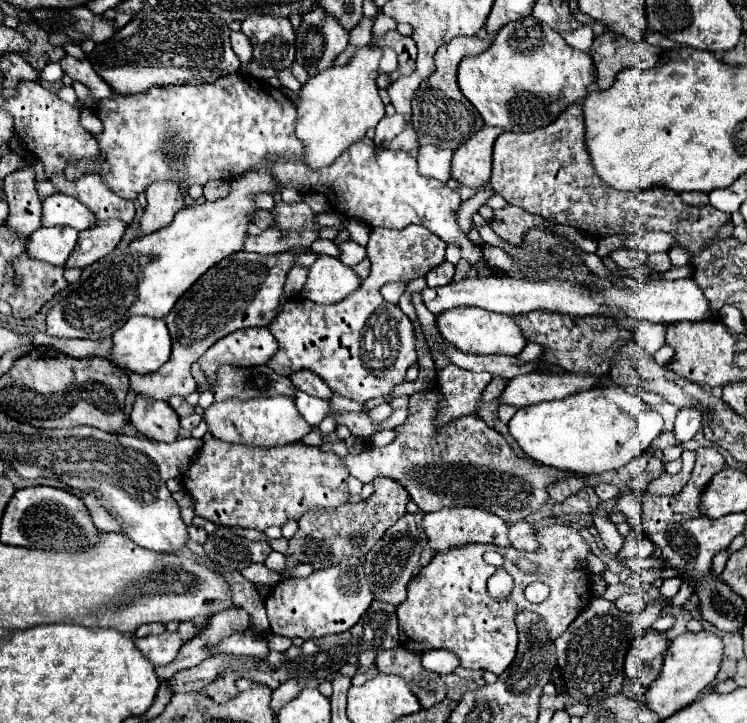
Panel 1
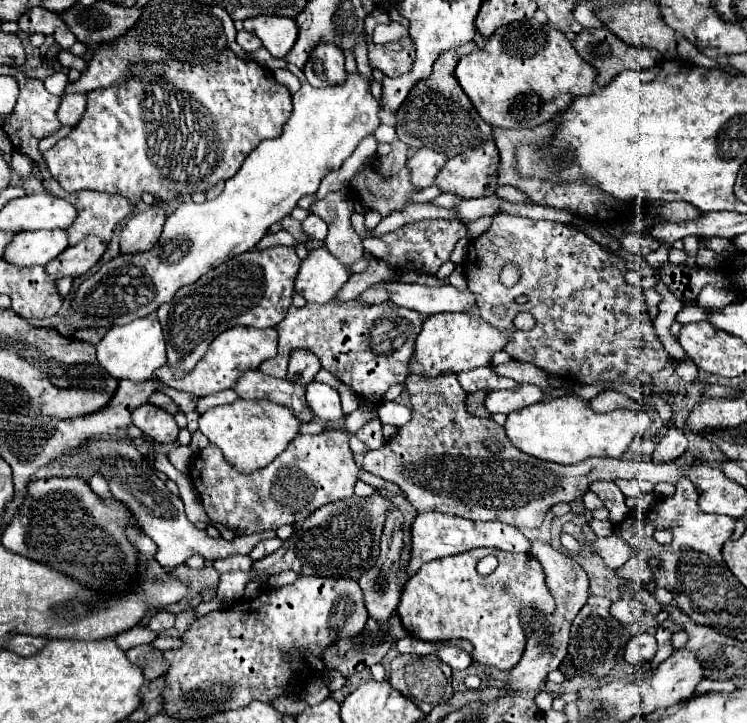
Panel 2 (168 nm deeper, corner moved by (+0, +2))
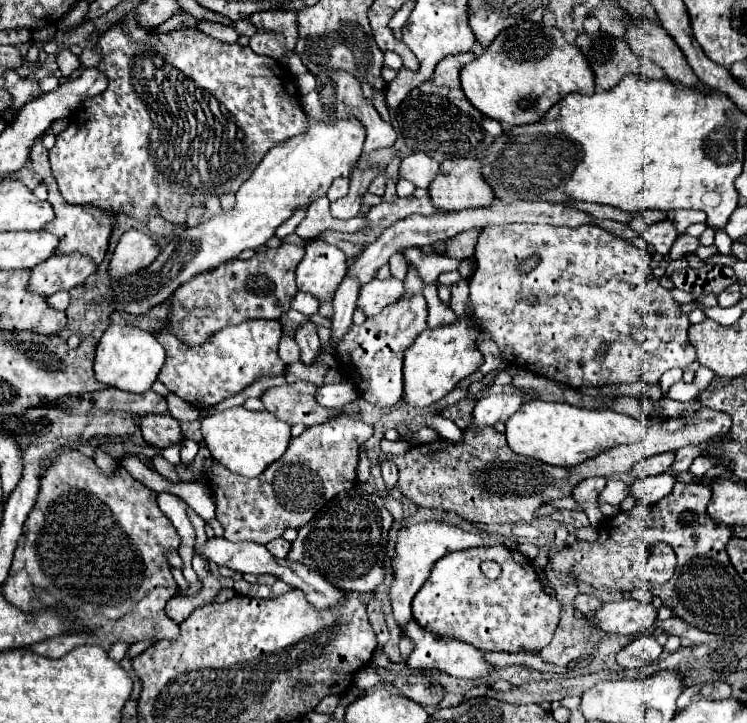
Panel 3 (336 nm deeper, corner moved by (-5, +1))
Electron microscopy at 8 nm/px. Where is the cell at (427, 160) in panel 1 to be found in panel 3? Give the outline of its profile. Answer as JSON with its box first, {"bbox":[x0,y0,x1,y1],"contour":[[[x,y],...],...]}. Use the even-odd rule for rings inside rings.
{"bbox":[399,152,439,188],"contour":[[[413,152],[407,158],[403,158],[399,168],[401,178],[413,182],[417,188],[429,188],[437,172],[439,172],[439,162],[435,162],[431,156],[421,152]]]}

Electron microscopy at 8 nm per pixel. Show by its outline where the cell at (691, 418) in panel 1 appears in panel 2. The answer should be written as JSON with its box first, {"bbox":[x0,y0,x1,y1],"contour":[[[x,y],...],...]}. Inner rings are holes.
{"bbox":[650,427,688,463],"contour":[[[672,427],[668,431],[668,435],[662,437],[662,441],[654,447],[650,461],[652,463],[666,463],[666,461],[682,457],[686,453],[686,449],[688,449],[688,437],[684,435],[684,431]]]}

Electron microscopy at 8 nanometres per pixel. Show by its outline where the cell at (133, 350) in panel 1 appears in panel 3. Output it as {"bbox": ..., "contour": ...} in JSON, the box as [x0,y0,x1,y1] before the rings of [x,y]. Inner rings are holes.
{"bbox":[95,324,165,394],"contour":[[[111,324],[97,344],[95,374],[99,382],[105,382],[107,386],[141,394],[153,386],[163,362],[165,362],[165,350],[151,332],[133,326]]]}

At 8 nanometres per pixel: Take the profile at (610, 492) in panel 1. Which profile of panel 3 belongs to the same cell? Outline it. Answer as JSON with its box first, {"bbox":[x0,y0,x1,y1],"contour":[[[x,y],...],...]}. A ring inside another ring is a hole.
{"bbox":[573,476,607,528],"contour":[[[595,476],[595,478],[587,478],[587,480],[579,482],[577,490],[573,490],[573,498],[589,514],[589,522],[591,522],[593,528],[599,526],[601,514],[599,514],[599,508],[597,508],[597,496],[603,492],[605,484],[607,484],[607,478]]]}

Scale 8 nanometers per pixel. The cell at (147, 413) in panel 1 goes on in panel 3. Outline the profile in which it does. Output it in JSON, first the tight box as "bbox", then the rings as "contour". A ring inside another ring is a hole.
{"bbox":[141,414,181,448],"contour":[[[145,414],[141,416],[141,432],[145,442],[157,448],[167,448],[181,440],[181,426],[169,414]]]}

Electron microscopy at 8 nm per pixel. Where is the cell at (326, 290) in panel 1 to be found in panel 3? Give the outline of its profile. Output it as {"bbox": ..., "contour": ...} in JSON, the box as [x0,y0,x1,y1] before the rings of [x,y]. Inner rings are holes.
{"bbox":[297,240,345,318],"contour":[[[313,240],[305,246],[307,254],[297,266],[297,288],[313,294],[320,301],[318,313],[330,318],[333,315],[333,294],[345,278],[345,254],[323,240]]]}

